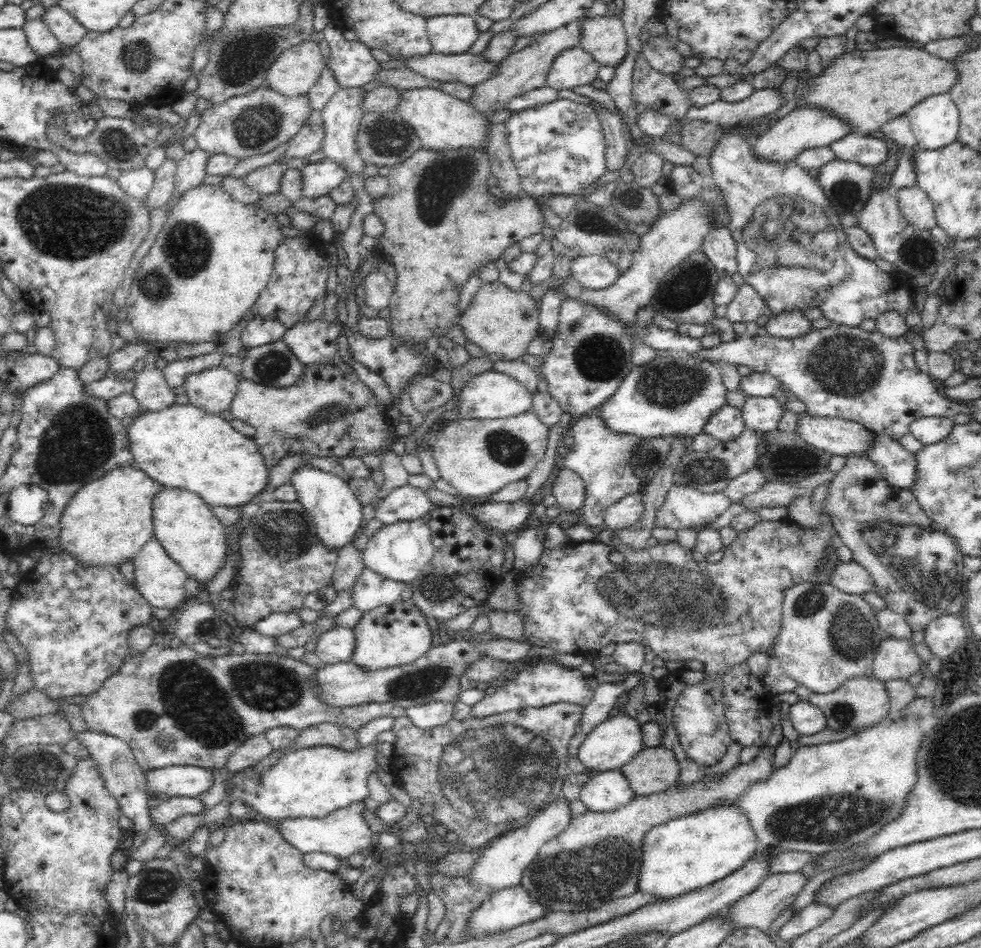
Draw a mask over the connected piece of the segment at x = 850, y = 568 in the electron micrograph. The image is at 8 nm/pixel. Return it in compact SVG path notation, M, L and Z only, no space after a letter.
M854 561L836 563L829 574L829 583L838 590L853 595L875 592L875 582L870 573Z

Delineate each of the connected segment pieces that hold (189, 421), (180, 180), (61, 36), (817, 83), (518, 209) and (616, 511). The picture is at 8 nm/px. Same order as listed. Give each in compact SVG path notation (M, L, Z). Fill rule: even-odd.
M179 400L162 410L140 413L137 417L127 428L127 438L134 462L132 466L145 472L152 480L165 487L194 492L212 508L241 507L264 488L269 471L263 463L263 456L255 438L244 436L234 430L219 414L208 413L188 401Z
M194 148L192 152L186 152L185 156L177 162L177 172L175 176L175 188L173 195L170 196L169 202L162 208L167 214L174 206L178 204L184 192L203 185L205 175L205 167L210 154Z
M61 6L45 8L41 19L50 32L66 46L74 46L86 34L87 28L76 22L76 19Z
M897 47L842 53L822 74L806 79L809 91L799 106L819 106L843 118L860 135L881 130L884 123L904 115L927 96L948 93L958 78L953 60L944 60L923 48Z
M420 148L416 150L410 158L406 158L404 162L394 164L388 174L387 180L390 182L388 194L384 194L382 198L374 200L374 209L376 216L386 227L386 231L381 236L380 240L376 241L373 248L373 254L380 257L384 262L392 264L396 270L396 286L393 287L393 294L391 296L390 304L387 306L391 313L391 334L396 338L403 338L403 340L411 340L415 344L415 350L422 350L426 348L426 343L432 336L444 337L444 334L450 330L450 326L458 321L458 303L460 302L460 291L468 281L474 271L491 262L494 259L500 258L501 254L513 242L523 243L524 245L531 240L536 240L540 237L542 228L545 226L544 216L542 215L540 204L536 199L530 196L522 195L518 198L512 198L509 201L503 201L504 205L500 206L496 196L488 192L488 180L491 176L491 163L487 150L470 150L462 148L462 150L450 150L450 152L436 152L434 150L427 150Z
M633 492L606 509L603 523L613 531L630 528L640 520L643 512L642 492Z

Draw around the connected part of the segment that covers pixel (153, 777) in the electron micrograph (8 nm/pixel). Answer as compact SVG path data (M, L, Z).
M166 766L160 770L144 771L145 790L154 795L161 792L170 797L194 798L206 793L215 777L213 772L196 766Z

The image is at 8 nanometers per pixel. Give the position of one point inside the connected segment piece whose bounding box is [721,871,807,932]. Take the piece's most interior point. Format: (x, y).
(759, 908)

